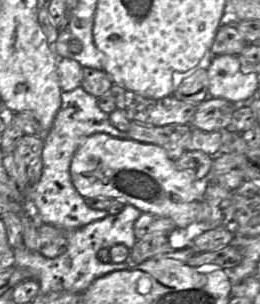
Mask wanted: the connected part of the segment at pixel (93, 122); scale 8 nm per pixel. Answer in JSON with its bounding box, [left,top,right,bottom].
[22,86,130,231]

